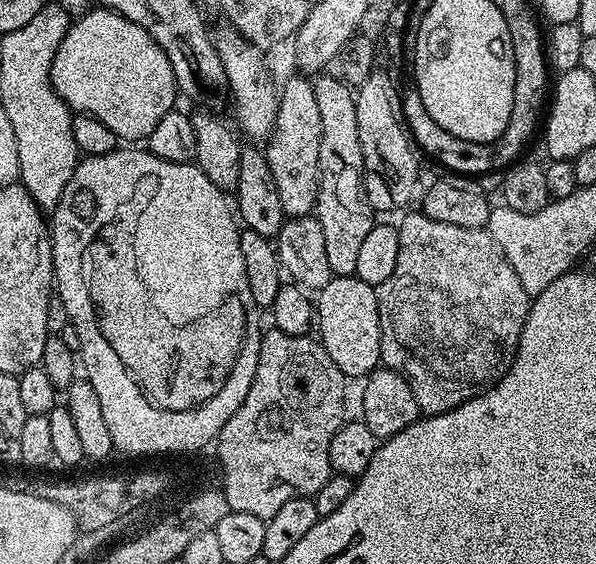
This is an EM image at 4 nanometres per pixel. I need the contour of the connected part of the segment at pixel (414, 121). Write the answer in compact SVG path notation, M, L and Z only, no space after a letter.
M416 88L406 89L401 95L401 107L405 123L409 126L409 134L417 143L418 151L426 159L434 158L445 170L450 170L450 175L465 176L461 174L497 174L509 169L514 162L505 158L505 138L500 135L493 142L472 142L471 140L459 140L459 136L451 136L447 128L443 128L423 108L423 100L419 97Z

